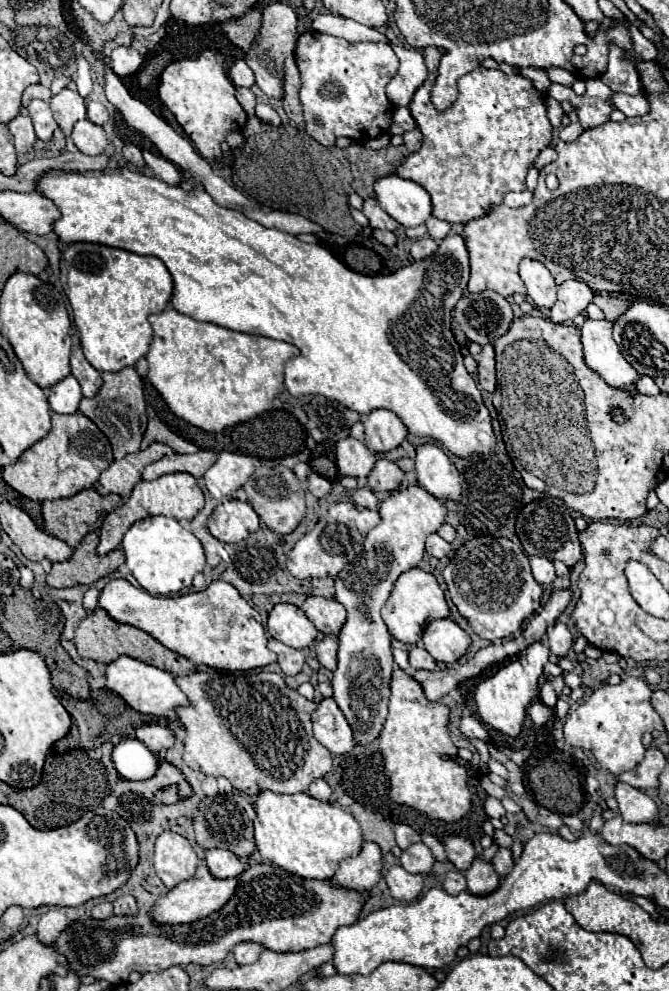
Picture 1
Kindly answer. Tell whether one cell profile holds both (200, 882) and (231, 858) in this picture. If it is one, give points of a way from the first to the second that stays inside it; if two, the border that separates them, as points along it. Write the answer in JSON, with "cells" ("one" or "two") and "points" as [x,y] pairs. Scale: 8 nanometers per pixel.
{"cells":"two","points":[[204,862],[207,864],[207,869],[209,869],[209,873],[212,873],[213,877],[216,877],[217,879],[237,878]]}

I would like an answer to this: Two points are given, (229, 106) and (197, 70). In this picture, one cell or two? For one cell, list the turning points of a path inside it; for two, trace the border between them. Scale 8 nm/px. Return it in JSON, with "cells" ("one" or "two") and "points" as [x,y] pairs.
{"cells":"one","points":[[209,89]]}

